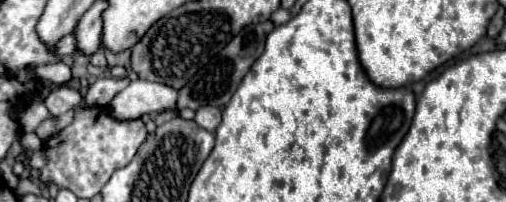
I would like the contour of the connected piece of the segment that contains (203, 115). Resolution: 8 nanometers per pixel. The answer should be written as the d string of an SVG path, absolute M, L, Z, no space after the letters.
M208 105L208 107L200 107L200 111L196 111L194 121L196 121L200 127L204 127L206 131L214 131L214 129L220 125L220 117L222 117L220 109Z

